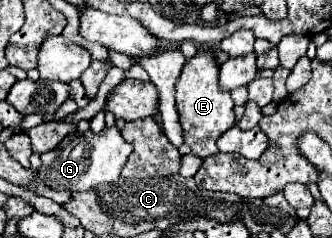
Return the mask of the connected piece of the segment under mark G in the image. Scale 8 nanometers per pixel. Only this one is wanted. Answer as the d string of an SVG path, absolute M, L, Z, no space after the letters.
M116 126L104 128L100 134L74 132L68 134L58 148L48 154L42 154L42 168L38 170L40 180L52 190L70 190L70 192L86 192L94 190L100 184L110 184L120 176L124 162L128 160L132 146L122 138Z

